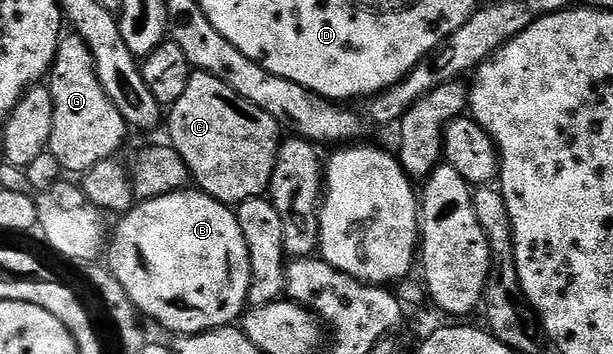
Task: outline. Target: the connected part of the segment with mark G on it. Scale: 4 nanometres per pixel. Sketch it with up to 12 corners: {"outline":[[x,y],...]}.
{"outline":[[82,37],[50,73],[48,151],[65,173],[111,160],[130,135]]}

